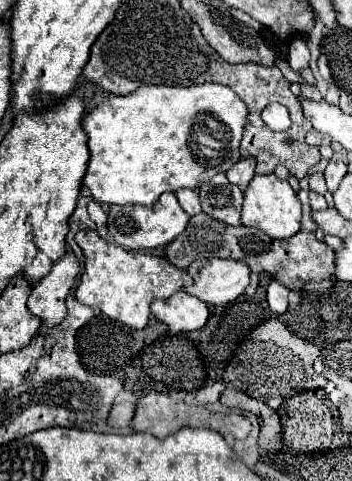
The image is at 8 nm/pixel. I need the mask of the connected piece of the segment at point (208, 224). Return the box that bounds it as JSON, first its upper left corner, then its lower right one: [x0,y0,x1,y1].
[167,214,335,296]

